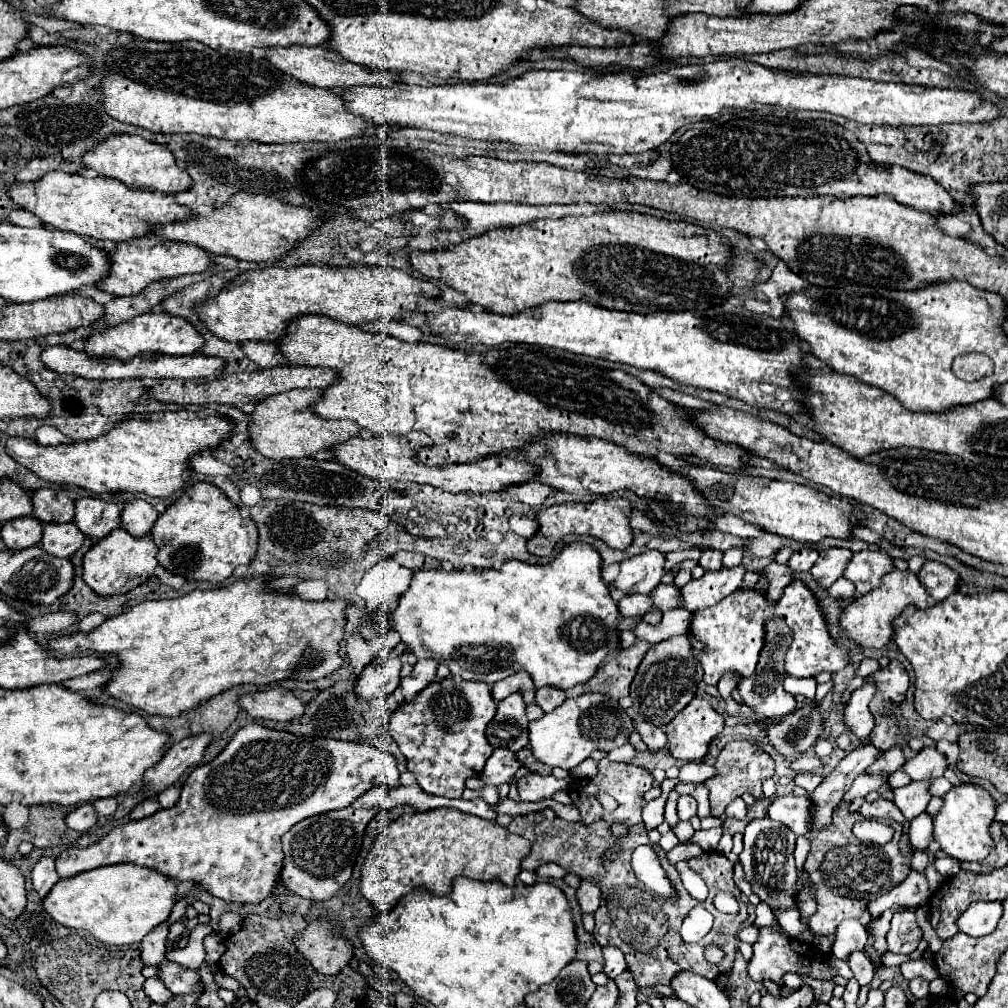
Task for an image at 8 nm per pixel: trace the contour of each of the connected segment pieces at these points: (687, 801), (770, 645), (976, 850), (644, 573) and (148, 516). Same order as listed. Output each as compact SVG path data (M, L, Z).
M681 795L677 803L677 814L681 821L689 821L691 817L696 816L697 801L691 795Z
M771 619L767 635L765 635L765 647L763 647L763 653L759 659L759 669L755 671L755 675L751 675L749 679L741 679L737 685L743 701L763 719L777 719L781 715L791 713L797 707L795 697L783 689L785 653L789 649L789 641L791 641L791 629L783 623L783 619Z
M955 785L945 797L941 811L933 817L935 829L933 839L941 845L941 849L959 861L983 861L991 847L995 847L995 841L991 839L989 827L995 821L995 801L993 797L979 785Z
M647 551L643 555L625 559L621 563L621 573L613 581L613 587L625 593L651 593L665 575L665 553Z
M129 499L129 501L125 501L123 511L121 511L123 529L127 529L135 537L143 537L151 531L157 515L159 513L155 511L155 507L151 503L147 503L143 499Z

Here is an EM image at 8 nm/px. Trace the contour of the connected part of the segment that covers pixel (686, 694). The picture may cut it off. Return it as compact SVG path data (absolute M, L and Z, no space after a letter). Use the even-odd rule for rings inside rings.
M675 635L667 641L661 641L653 645L643 657L643 661L639 663L639 671L635 673L629 693L633 701L633 709L645 721L663 727L679 713L679 709L683 709L693 699L701 677L703 677L703 669L697 663L697 659L691 655L691 643L687 635Z

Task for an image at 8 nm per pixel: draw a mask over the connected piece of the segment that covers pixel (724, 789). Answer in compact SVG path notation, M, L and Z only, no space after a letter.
M729 741L723 751L717 757L717 763L713 765L717 769L717 775L707 779L703 785L709 789L709 803L711 803L711 815L719 817L725 807L739 795L743 795L745 791L749 791L753 797L761 797L761 783L763 779L773 775L773 759L769 757L769 753L765 753L759 747L749 745L747 741Z

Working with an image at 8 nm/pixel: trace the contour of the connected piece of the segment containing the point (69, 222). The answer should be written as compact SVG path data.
M49 171L47 175L43 175L43 179L39 179L35 183L15 181L13 185L9 185L7 193L9 193L9 197L15 205L19 205L21 209L39 217L45 225L53 225L55 229L85 235L85 237L93 237L93 239L109 239L109 241L115 241L115 243L147 235L151 225L155 225L155 223L181 221L181 219L187 219L191 215L189 209L175 203L173 195L163 195L163 193L153 193L153 191L133 191L133 189L127 189L117 179L103 177L103 175L83 177L83 175L71 175L71 173L61 173L61 171Z

